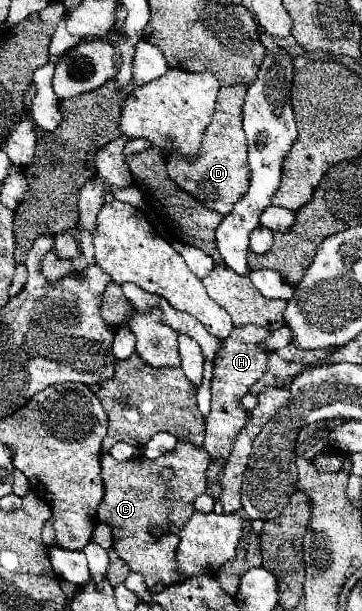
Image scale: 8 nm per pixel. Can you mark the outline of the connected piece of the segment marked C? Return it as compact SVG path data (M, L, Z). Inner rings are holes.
M177 440L175 450L159 456L155 460L144 456L133 457L117 462L109 452L101 456L101 476L103 476L103 500L97 510L97 518L107 522L113 530L113 548L125 560L125 564L143 574L147 586L163 582L165 586L179 582L181 576L175 576L175 548L179 536L167 530L169 524L183 528L183 524L193 514L193 502L199 494L205 492L205 470L211 462L211 456L205 448L199 448L187 440ZM163 468L173 468L173 478L163 480L159 474ZM165 492L173 492L173 500L165 502ZM153 524L159 526L159 538L149 530Z

